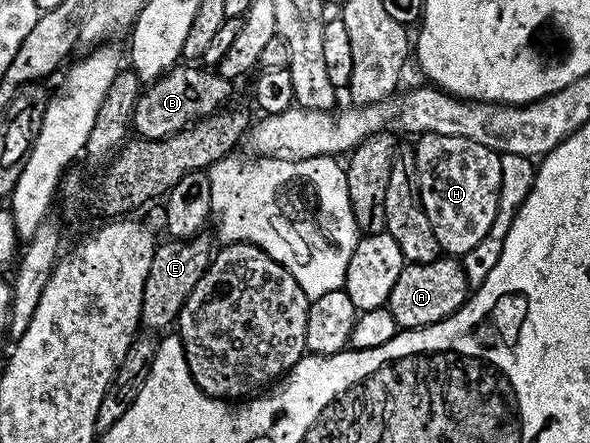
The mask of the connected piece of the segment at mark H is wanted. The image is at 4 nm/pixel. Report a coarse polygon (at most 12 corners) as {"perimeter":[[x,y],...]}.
{"perimeter":[[441,133],[414,143],[440,252],[462,257],[497,215],[500,155]]}

